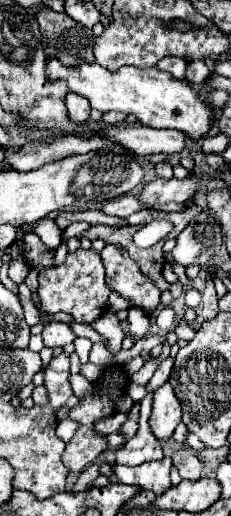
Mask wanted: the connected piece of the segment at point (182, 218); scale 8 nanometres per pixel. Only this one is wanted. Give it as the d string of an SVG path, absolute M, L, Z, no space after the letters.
M190 206L188 210L184 210L184 212L174 212L174 214L166 214L166 218L170 220L170 222L174 222L174 230L170 232L170 236L172 238L176 238L186 226L188 226L188 222L194 218L194 216L198 216L202 212L202 208L200 206Z

